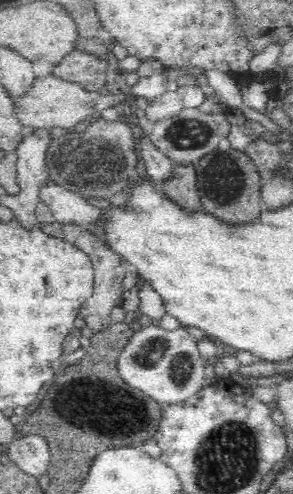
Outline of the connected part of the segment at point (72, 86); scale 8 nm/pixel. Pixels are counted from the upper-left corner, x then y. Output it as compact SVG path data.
M50 73L48 76L36 78L26 92L19 93L12 98L14 115L20 124L32 128L54 128L61 127L70 129L76 124L92 119L94 108L94 95L82 88L77 82L62 80L61 77Z

